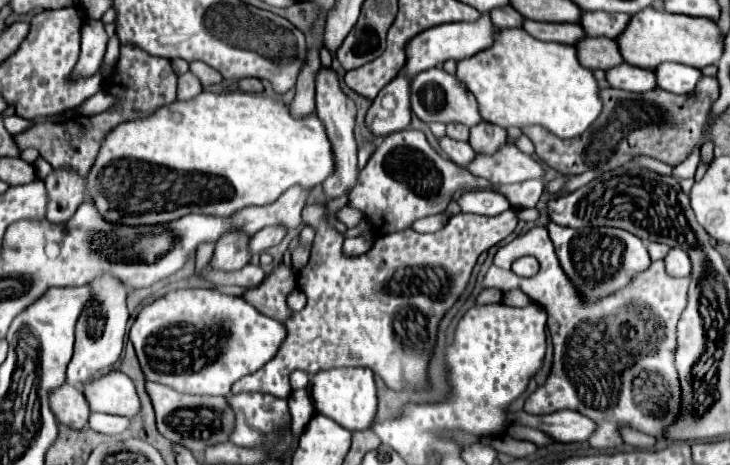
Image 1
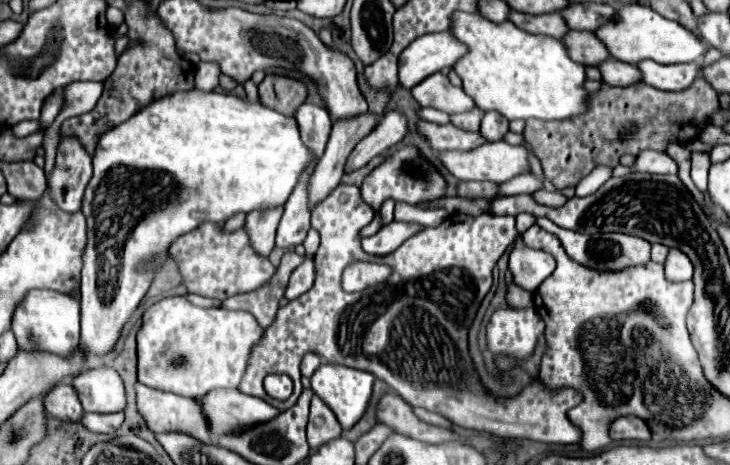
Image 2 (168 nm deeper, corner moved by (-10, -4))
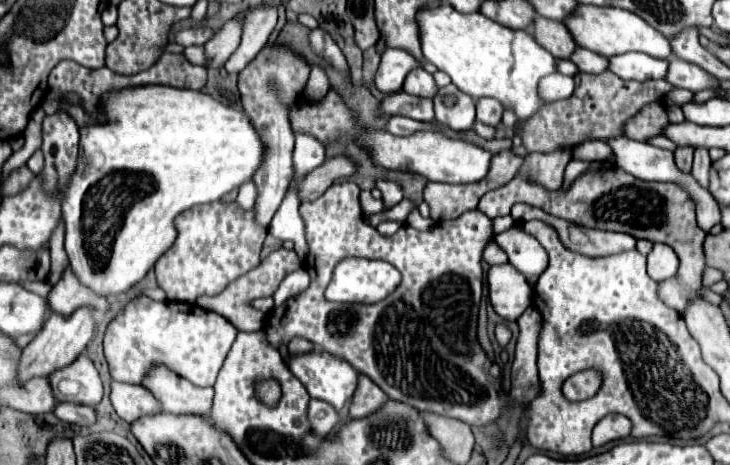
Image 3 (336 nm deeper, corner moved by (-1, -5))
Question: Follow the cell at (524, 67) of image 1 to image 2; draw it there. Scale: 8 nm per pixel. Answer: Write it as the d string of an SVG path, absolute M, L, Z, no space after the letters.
M456 13L452 19L450 31L470 47L470 51L454 65L460 79L464 79L464 91L474 99L474 103L482 111L498 111L508 121L512 119L542 119L542 121L554 121L554 119L572 119L584 115L588 111L590 93L584 89L586 83L586 67L580 63L574 63L568 55L568 49L562 41L556 41L552 37L544 35L532 35L518 29L514 23L490 23L484 17L476 17L470 13Z

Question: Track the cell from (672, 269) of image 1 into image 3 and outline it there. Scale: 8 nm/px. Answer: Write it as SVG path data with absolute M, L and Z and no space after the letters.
M653 244L651 252L647 254L647 274L655 282L661 282L675 276L677 268L679 268L679 258L673 252L673 248L667 244Z

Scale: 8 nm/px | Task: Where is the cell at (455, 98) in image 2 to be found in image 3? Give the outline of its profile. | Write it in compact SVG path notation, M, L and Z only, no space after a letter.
M415 68L415 70L411 70L407 74L403 90L407 94L413 94L413 96L433 98L435 92L437 92L437 86L435 86L435 80L433 80L433 76L429 72L425 72L423 68Z

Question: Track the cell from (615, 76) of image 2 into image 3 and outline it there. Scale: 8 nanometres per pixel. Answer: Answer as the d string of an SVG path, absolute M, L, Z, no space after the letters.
M577 48L575 56L569 58L579 72L587 72L587 74L601 74L603 70L607 70L607 58L603 58L601 54L595 54L591 50L585 48Z

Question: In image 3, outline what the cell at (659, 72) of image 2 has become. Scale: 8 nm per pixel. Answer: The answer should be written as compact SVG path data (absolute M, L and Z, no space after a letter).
M627 52L621 56L611 56L609 70L623 80L637 80L637 82L657 80L657 78L665 78L667 60L659 60L647 54Z

